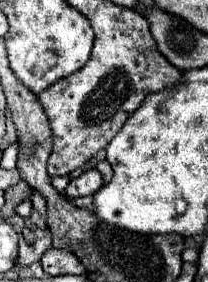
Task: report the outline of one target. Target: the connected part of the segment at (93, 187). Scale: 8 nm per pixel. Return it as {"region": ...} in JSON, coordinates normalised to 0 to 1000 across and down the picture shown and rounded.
{"region":[[[462,599],[413,606],[404,621],[385,621],[375,635],[346,635],[317,663],[317,699],[356,706],[356,699],[404,699],[404,691],[452,691],[471,670],[490,663],[490,628]]]}

